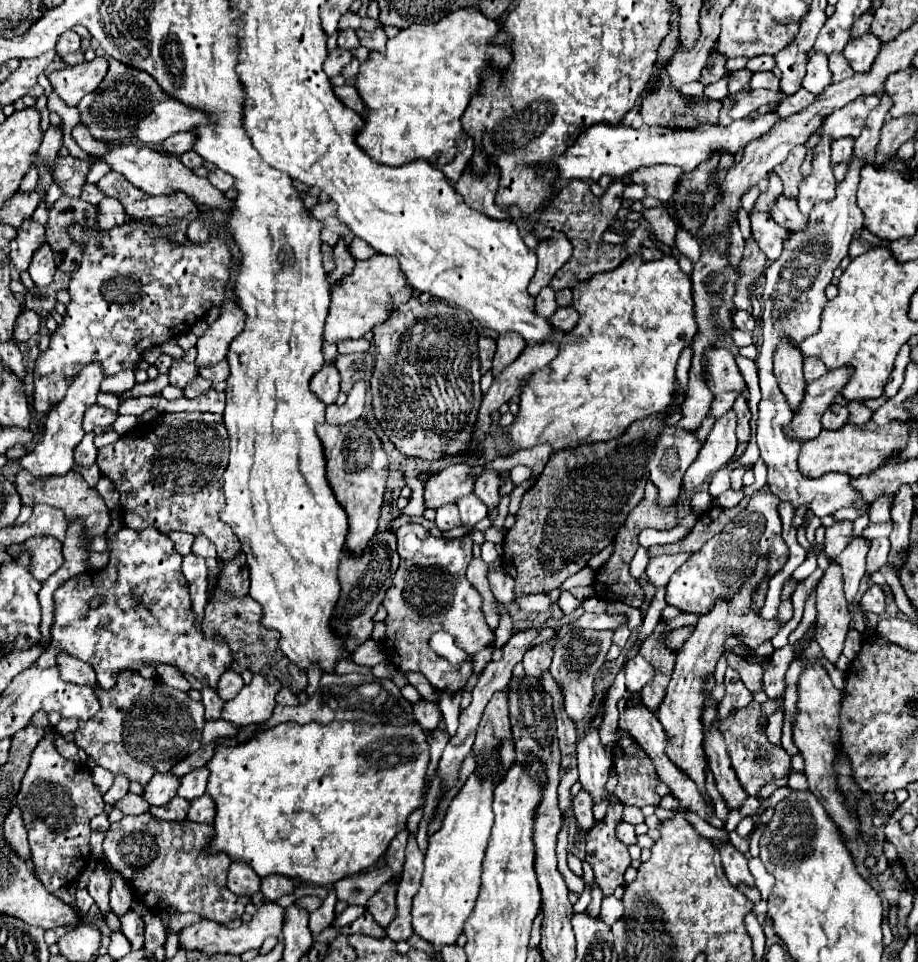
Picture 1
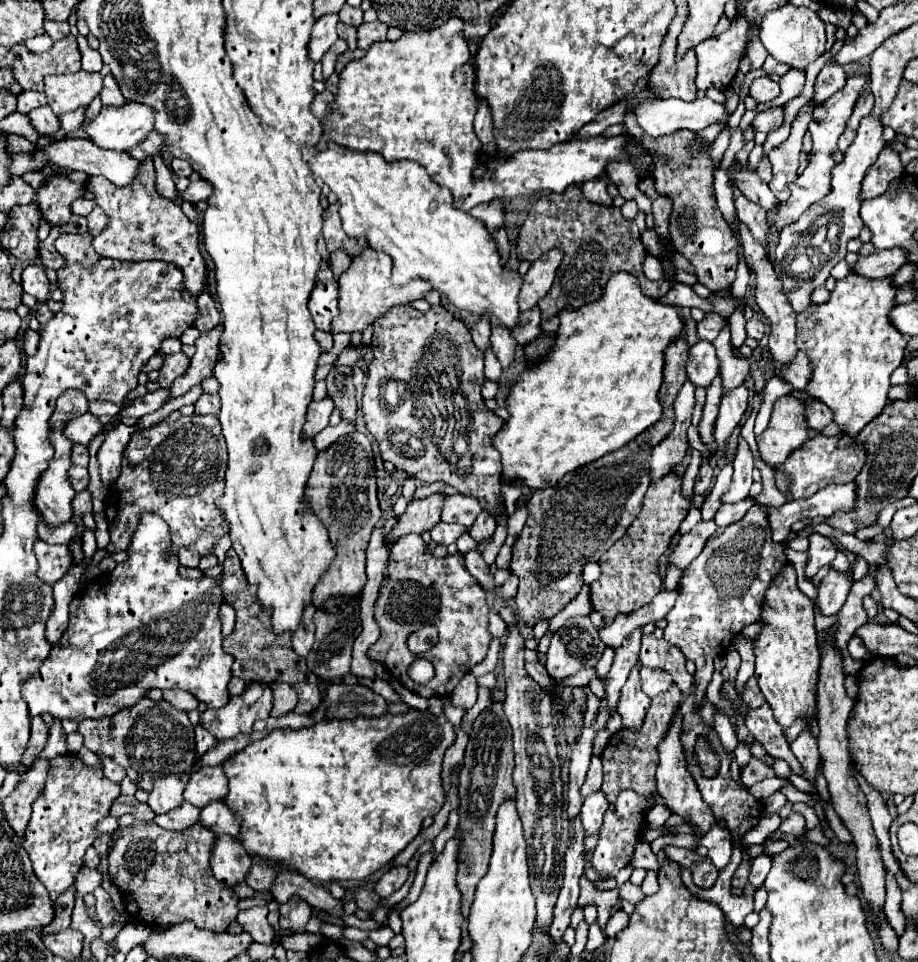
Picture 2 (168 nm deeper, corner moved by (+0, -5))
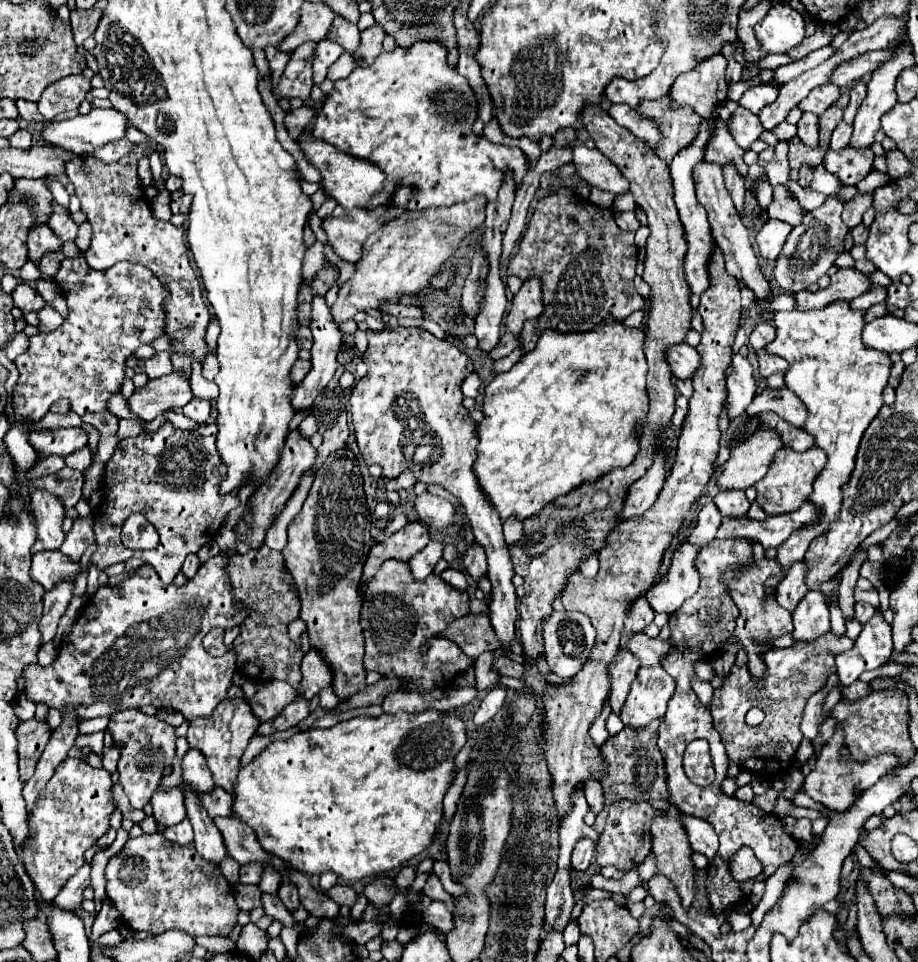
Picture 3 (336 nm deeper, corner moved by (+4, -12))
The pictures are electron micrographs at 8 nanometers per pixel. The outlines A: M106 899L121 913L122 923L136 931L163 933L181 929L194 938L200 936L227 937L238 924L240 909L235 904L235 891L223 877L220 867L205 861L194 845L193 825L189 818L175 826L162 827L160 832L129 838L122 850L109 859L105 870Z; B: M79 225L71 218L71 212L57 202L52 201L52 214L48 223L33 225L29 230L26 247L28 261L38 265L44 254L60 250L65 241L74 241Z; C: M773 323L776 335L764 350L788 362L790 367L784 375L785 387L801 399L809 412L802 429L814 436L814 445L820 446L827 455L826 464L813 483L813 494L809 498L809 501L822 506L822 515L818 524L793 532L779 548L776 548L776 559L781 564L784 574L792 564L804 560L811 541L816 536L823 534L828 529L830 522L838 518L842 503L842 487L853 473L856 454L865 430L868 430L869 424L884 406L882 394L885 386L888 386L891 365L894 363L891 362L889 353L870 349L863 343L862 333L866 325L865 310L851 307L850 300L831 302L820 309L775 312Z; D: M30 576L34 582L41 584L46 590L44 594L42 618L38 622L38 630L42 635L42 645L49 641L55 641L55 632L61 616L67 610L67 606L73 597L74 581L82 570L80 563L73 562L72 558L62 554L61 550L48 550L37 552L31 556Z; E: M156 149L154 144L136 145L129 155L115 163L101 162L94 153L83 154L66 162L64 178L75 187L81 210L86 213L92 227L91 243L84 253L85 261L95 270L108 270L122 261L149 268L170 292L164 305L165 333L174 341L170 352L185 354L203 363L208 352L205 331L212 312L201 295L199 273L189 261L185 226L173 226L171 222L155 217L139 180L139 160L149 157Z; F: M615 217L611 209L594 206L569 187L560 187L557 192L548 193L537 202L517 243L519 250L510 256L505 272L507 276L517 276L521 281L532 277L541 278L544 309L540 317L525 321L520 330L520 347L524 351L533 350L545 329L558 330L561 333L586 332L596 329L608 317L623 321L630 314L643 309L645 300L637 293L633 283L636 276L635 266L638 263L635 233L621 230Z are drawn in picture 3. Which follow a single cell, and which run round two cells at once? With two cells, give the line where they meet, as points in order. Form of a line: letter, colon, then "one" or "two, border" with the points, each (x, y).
A: two, border (161, 830), (160, 832), (165, 837), (178, 844), (193, 843)
B: two, border (48, 222), (48, 226), (63, 241)
C: one
D: two, border (73, 581), (59, 581), (46, 591)
E: one
F: one

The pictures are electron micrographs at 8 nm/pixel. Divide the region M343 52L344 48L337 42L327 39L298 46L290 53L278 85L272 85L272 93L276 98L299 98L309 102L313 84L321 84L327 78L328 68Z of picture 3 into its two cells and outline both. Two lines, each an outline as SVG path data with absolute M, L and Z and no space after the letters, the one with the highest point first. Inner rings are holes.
M324 39L317 43L314 50L312 65L312 80L314 84L321 84L326 78L328 68L343 54L344 48L332 42L332 40Z
M315 41L304 43L290 53L289 62L278 85L272 85L272 93L276 98L299 98L309 102L311 87L314 84L312 65L317 43Z

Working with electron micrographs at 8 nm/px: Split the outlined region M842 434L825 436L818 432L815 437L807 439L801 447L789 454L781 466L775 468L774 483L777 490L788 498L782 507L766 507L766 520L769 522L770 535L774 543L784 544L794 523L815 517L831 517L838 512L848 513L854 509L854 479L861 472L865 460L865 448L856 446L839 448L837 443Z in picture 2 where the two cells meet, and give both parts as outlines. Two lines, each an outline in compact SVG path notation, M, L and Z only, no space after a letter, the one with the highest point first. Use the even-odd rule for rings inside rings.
M818 432L815 437L807 439L801 447L789 454L781 466L775 468L774 483L777 490L781 491L788 500L801 500L812 497L819 489L835 484L854 482L855 477L861 472L865 460L865 448L856 446L855 442L850 447L839 448L837 443L842 439L842 434L825 436Z
M854 482L830 483L819 489L812 497L801 500L787 500L782 507L766 507L766 520L774 543L784 544L794 523L815 517L831 517L838 512L848 513L854 509Z

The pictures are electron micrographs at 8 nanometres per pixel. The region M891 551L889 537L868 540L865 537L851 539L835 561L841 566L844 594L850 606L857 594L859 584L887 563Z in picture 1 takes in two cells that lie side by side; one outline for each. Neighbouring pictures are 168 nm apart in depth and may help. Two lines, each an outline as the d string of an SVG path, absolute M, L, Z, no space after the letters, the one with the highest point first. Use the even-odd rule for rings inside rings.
M865 537L851 539L835 561L841 566L844 581L844 594L850 606L857 594L859 584L865 580L868 573L868 552L872 541Z
M889 537L872 540L871 549L868 552L868 573L865 574L865 579L871 574L878 572L879 568L887 563L889 551L891 551Z

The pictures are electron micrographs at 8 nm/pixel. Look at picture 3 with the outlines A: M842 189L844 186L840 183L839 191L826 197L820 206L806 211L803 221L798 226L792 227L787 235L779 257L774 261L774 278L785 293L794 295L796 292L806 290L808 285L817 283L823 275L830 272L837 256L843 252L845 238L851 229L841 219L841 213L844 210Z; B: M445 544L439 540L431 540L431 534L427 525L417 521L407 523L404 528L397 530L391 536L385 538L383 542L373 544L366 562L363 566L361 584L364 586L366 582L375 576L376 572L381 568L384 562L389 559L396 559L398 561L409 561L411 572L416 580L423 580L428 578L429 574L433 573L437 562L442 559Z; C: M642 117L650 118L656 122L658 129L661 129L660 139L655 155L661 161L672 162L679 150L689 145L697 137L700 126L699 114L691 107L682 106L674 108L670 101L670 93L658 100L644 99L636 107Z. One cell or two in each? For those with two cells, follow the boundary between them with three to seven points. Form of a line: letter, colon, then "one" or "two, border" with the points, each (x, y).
A: one
B: two, border (430, 539), (419, 550), (407, 560)
C: one

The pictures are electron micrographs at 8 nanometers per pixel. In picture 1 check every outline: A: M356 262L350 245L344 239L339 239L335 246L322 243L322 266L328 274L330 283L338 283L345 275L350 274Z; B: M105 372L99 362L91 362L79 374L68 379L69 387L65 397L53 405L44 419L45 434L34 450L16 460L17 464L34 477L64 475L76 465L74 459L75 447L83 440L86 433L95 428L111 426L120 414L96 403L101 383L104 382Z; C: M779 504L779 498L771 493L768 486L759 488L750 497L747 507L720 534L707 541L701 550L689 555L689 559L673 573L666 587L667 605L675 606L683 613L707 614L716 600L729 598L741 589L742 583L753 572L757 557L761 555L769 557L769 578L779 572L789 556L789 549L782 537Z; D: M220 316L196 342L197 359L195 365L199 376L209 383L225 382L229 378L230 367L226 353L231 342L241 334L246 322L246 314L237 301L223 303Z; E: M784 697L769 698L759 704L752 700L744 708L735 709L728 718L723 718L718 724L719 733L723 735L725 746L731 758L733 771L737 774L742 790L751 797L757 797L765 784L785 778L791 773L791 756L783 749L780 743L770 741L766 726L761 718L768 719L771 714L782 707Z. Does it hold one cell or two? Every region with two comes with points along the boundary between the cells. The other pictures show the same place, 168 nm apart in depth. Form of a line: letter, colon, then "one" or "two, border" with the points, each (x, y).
A: two, border (333, 247), (332, 260), (334, 267), (329, 275)
B: two, border (95, 403), (83, 414), (82, 426), (85, 433)
C: one
D: two, border (225, 359), (221, 359), (217, 363), (207, 363), (198, 369)
E: one

